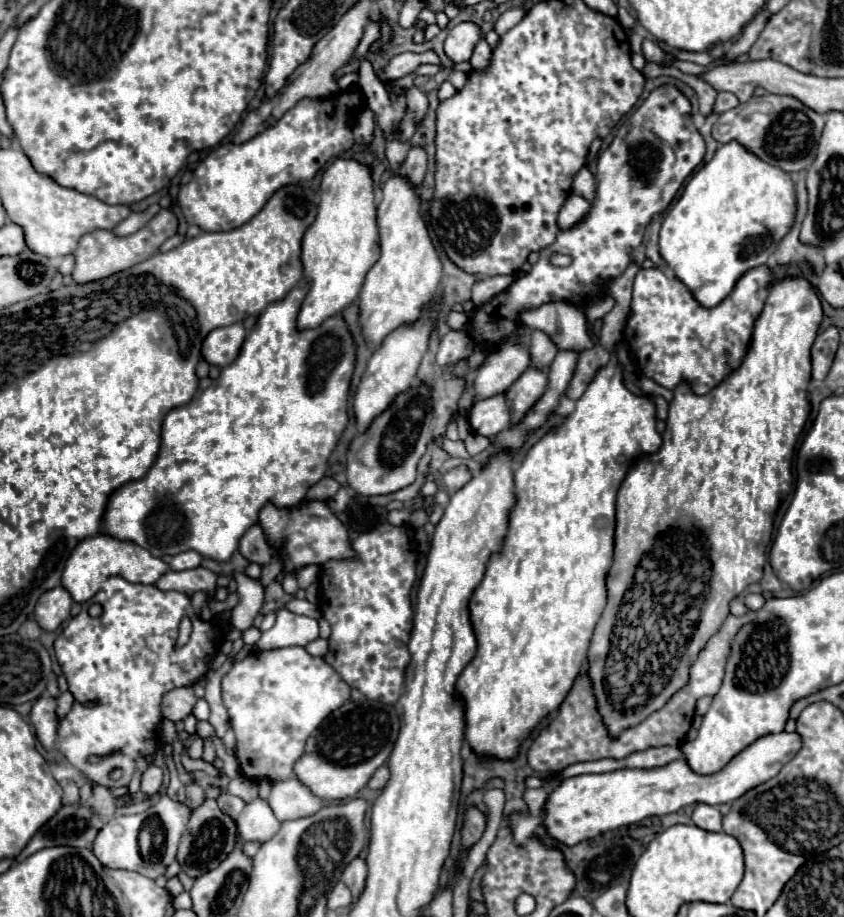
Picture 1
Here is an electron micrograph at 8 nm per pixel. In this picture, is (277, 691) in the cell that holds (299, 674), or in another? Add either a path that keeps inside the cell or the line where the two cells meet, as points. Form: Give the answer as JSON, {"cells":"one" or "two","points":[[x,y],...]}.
{"cells":"one","points":[[298,669]]}

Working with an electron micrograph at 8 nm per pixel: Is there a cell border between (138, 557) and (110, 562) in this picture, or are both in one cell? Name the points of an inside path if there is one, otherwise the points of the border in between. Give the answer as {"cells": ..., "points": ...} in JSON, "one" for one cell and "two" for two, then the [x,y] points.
{"cells":"one","points":[[124,561]]}

